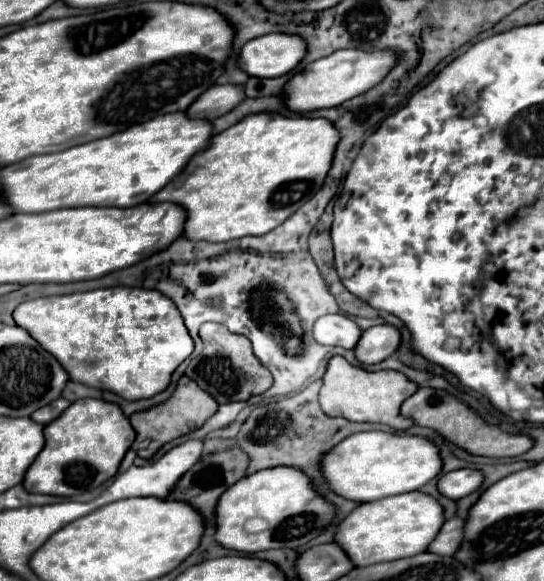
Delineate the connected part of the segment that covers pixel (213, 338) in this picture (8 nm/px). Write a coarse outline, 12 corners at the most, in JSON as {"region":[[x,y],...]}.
{"region":[[204,323],[186,375],[218,403],[272,385],[248,337]]}

